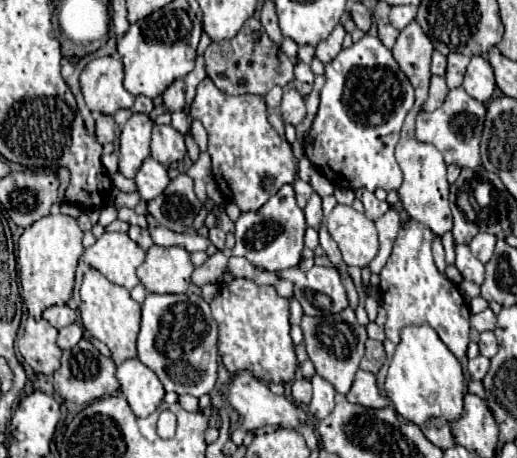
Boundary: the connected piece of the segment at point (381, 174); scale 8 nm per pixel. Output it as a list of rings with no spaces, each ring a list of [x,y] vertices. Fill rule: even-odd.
[[[364,34],[360,42],[352,44],[350,48],[342,48],[340,54],[326,64],[324,76],[326,84],[320,92],[320,106],[304,146],[306,156],[316,168],[326,174],[326,178],[334,186],[350,190],[368,188],[370,192],[374,192],[376,188],[384,188],[386,192],[398,190],[398,186],[402,184],[402,172],[398,168],[394,148],[400,138],[404,116],[414,104],[414,90],[404,72],[394,62],[392,52],[378,38]]]

